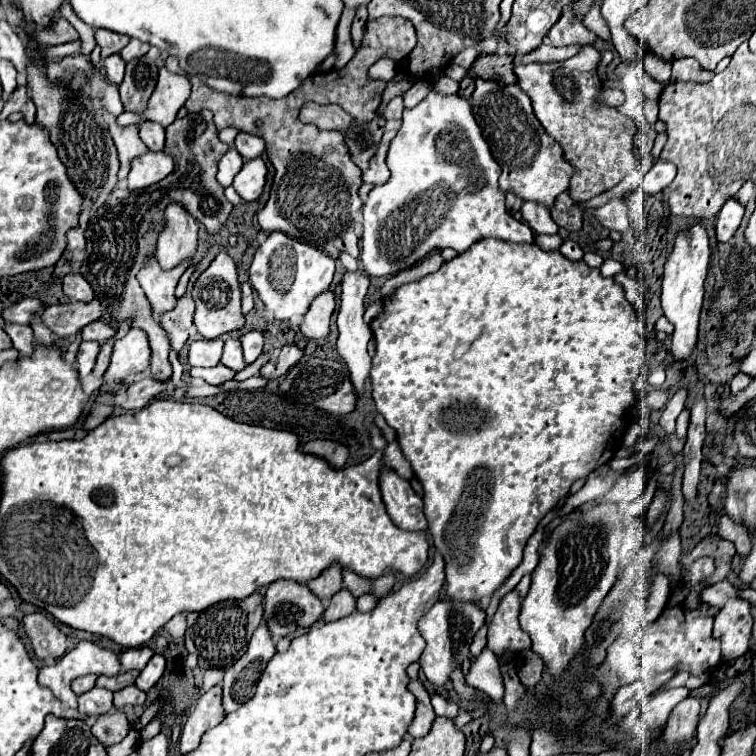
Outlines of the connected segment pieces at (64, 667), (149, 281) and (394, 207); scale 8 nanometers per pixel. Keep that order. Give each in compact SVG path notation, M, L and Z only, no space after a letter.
M81 641L73 651L39 671L39 683L49 687L65 709L77 709L77 695L71 691L71 681L89 673L117 675L121 669L119 657L91 641Z
M151 253L141 271L139 271L139 283L151 303L151 309L155 315L163 315L165 311L173 309L175 305L175 287L177 287L177 281L179 277L187 271L187 267L191 265L191 257L189 261L183 261L181 265L173 267L171 271L165 271L161 269L161 265L157 263L155 259L155 253Z
M437 77L429 79L429 83L433 87L427 97L413 109L403 111L403 125L389 145L389 181L375 187L361 209L363 235L359 259L363 263L363 271L371 277L395 275L409 267L409 259L423 259L435 249L451 247L457 253L463 253L485 237L497 237L511 243L533 243L533 231L529 225L515 221L515 217L505 209L505 191L501 191L497 185L501 167L493 159L487 141L481 137L471 103L457 93L443 95L435 91Z

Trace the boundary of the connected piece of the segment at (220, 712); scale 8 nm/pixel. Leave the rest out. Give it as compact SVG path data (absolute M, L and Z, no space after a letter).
M213 687L201 695L195 709L189 713L189 719L181 731L179 755L185 755L197 749L201 735L223 721L225 709L221 709L221 687Z

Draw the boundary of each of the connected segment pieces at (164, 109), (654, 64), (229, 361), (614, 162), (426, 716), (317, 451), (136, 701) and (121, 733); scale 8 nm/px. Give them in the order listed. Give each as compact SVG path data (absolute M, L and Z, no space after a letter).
M165 67L159 69L157 87L149 99L149 105L143 115L125 111L117 117L119 125L137 125L141 121L155 121L163 127L171 125L177 117L177 111L185 105L191 91L191 83L185 75L169 73Z
M647 53L645 55L645 67L647 67L647 73L657 79L657 83L669 83L671 81L671 63L669 61L663 61L661 57Z
M227 339L227 341L225 341L225 349L223 349L223 357L221 357L221 365L229 367L229 369L233 369L233 371L241 371L241 369L245 367L239 339Z
M583 45L571 59L555 63L533 61L513 69L517 85L529 95L535 115L547 135L563 147L563 157L575 165L569 195L579 203L613 189L637 165L637 155L633 153L633 135L637 133L635 121L617 109L595 103L601 91L601 79L597 75L599 59L601 53L593 45Z
M409 681L407 689L415 695L417 699L417 709L415 709L415 717L407 729L407 733L417 739L417 737L425 737L425 733L429 733L433 721L435 721L435 711L431 707L431 701L429 701L429 693L425 691L425 687L421 685L421 681Z
M327 439L309 441L301 447L301 451L329 461L329 465L333 465L333 469L341 469L349 457L349 449L345 445L339 445L335 441L327 441Z
M129 685L125 689L119 689L115 693L115 701L113 701L113 705L117 709L123 709L125 705L143 705L143 703L145 703L145 691L137 689L135 685Z
M111 711L107 715L97 717L97 721L91 727L91 733L103 745L115 745L115 743L121 743L129 733L129 721L123 711Z

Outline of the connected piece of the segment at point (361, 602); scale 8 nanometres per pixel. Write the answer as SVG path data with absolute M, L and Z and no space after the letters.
M365 593L365 595L361 595L361 597L357 599L357 609L359 609L359 611L371 611L377 603L379 603L379 597L377 597L377 595Z

